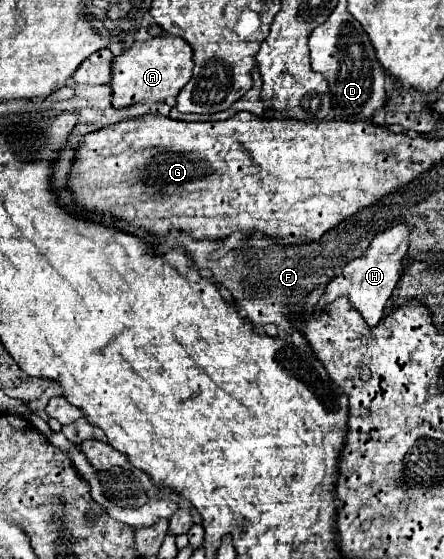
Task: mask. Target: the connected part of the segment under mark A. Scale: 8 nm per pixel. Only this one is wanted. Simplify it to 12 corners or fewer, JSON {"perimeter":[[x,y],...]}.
{"perimeter":[[153,36],[113,58],[113,106],[177,96],[193,52]]}

